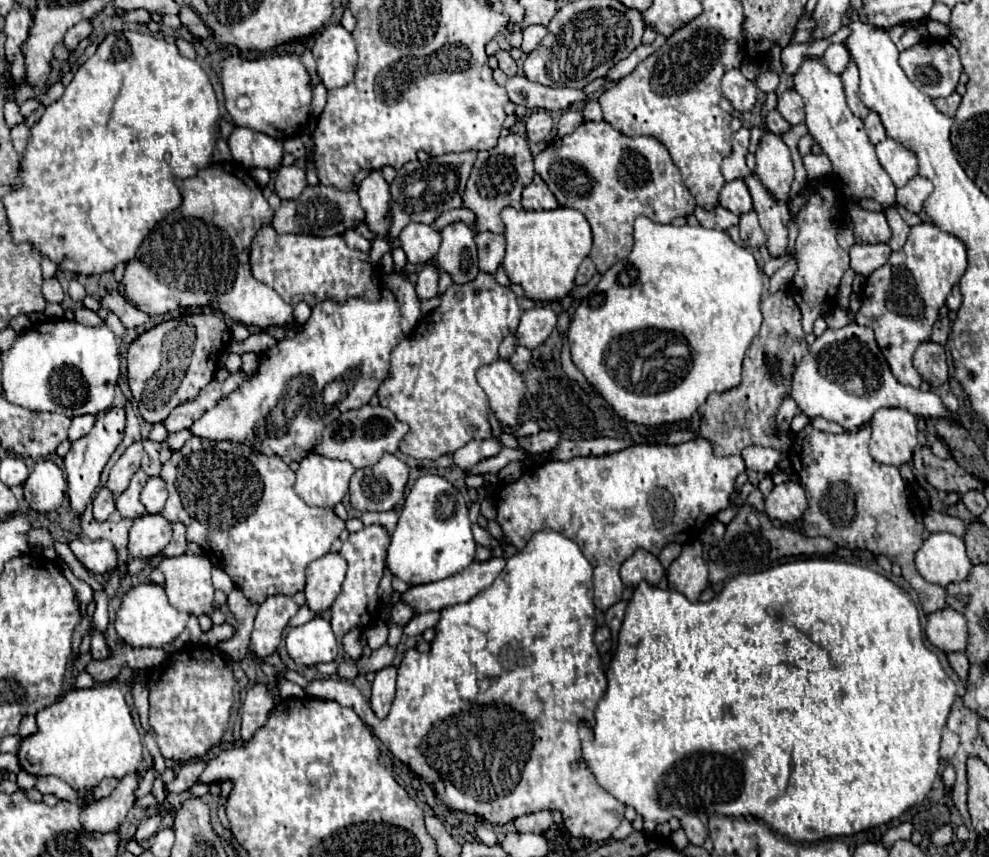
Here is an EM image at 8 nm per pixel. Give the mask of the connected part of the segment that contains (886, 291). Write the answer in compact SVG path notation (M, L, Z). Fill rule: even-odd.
M917 224L911 228L905 246L893 252L891 258L877 268L861 294L861 310L855 314L859 326L869 326L875 332L875 340L899 384L907 384L915 390L921 388L923 378L911 364L911 356L917 346L929 340L931 326L937 320L939 308L945 304L947 294L967 268L967 246L953 234L939 230L935 224ZM915 294L921 304L915 304Z

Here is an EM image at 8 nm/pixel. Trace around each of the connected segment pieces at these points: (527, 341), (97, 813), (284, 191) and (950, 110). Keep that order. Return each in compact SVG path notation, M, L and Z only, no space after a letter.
M535 306L523 312L515 336L521 346L533 350L549 338L555 326L557 326L557 314L549 306Z
M131 774L121 778L117 790L109 796L99 800L97 804L89 804L83 810L81 824L85 832L115 832L125 822L127 812L131 810L135 796L133 790L137 788L139 776Z
M283 166L275 176L275 192L279 194L281 200L297 198L305 186L307 186L305 172L297 166Z
M953 92L953 94L947 96L947 98L935 98L935 100L933 100L935 108L939 108L939 112L943 112L943 114L947 114L947 116L951 116L951 118L955 116L955 110L957 110L959 102L961 102L961 96L959 96L957 92Z

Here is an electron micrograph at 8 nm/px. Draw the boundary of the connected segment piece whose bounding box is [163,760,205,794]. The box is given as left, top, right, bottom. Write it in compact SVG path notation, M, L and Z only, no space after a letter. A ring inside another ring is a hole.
M189 760L189 762L179 770L177 778L175 778L173 782L165 784L163 788L165 788L167 792L175 792L175 794L185 792L185 790L189 790L189 788L195 784L195 780L197 780L197 776L203 772L203 768L205 768L205 760L197 760L197 764L195 764L195 760Z

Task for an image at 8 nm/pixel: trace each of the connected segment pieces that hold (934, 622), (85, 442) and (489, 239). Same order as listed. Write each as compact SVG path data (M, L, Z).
M943 608L929 614L927 638L943 652L965 652L967 648L967 620L953 608Z
M111 408L103 414L97 416L95 426L91 432L83 438L79 438L71 450L65 456L65 470L67 470L67 482L69 482L69 498L71 498L71 508L75 514L81 514L87 504L93 500L93 494L99 486L99 476L101 470L105 468L109 456L115 452L123 438L123 428L125 428L125 410L123 408Z
M479 232L479 234L475 234L475 244L479 250L479 268L487 274L495 274L505 256L503 234Z

